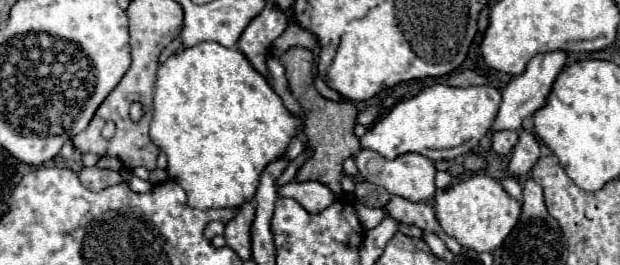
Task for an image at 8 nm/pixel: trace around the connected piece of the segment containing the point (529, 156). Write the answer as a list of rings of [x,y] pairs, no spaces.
[[[522,129],[520,133],[520,141],[516,143],[516,147],[512,149],[512,159],[510,159],[510,171],[520,177],[524,173],[528,173],[534,163],[540,157],[540,143],[538,137],[534,135],[534,131]]]

